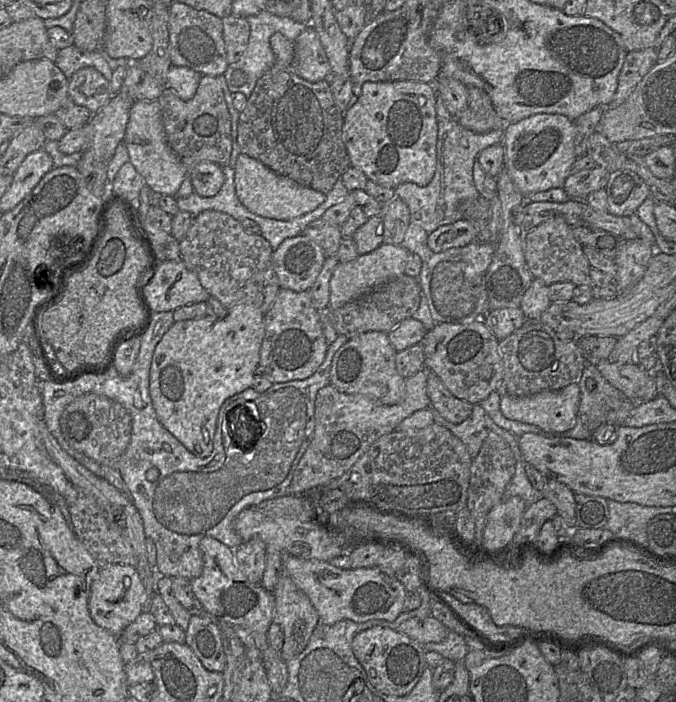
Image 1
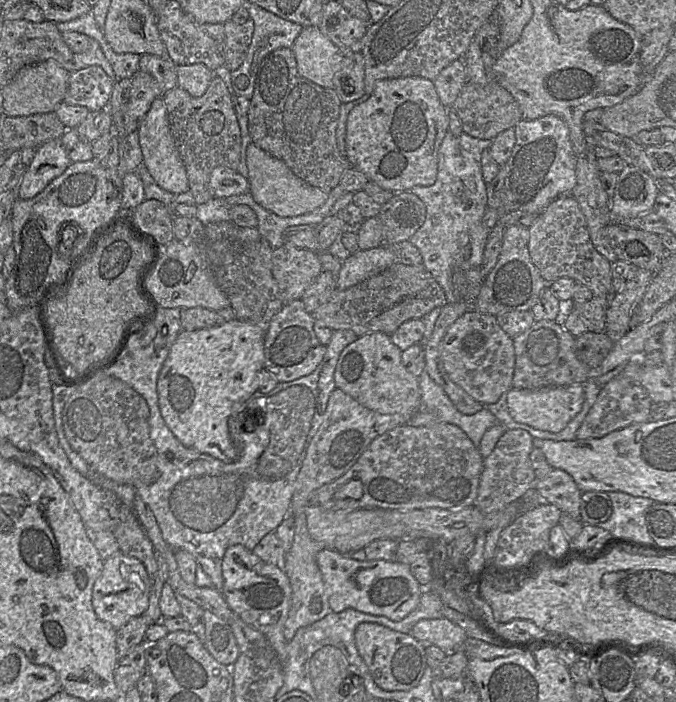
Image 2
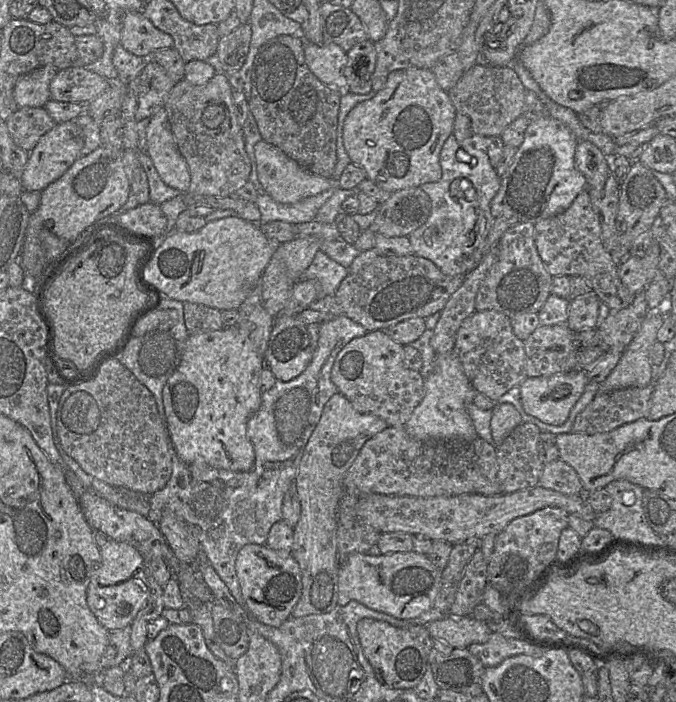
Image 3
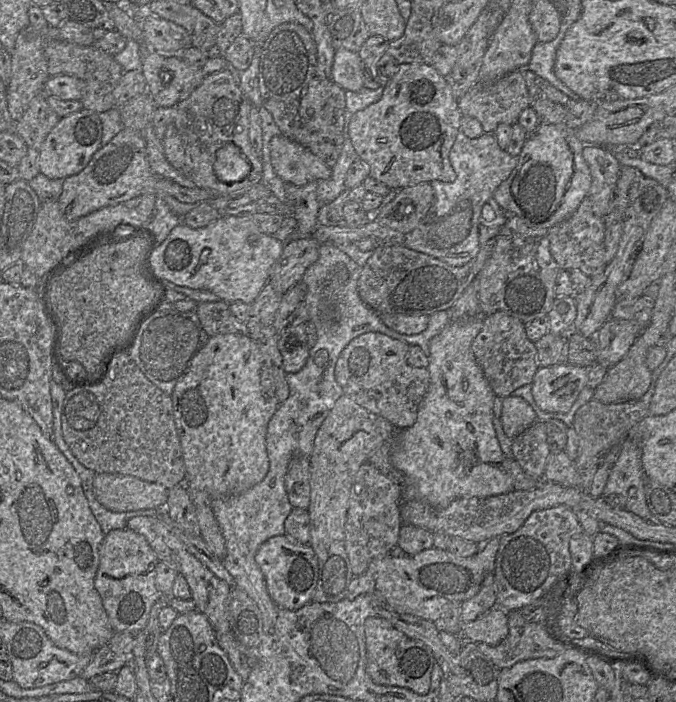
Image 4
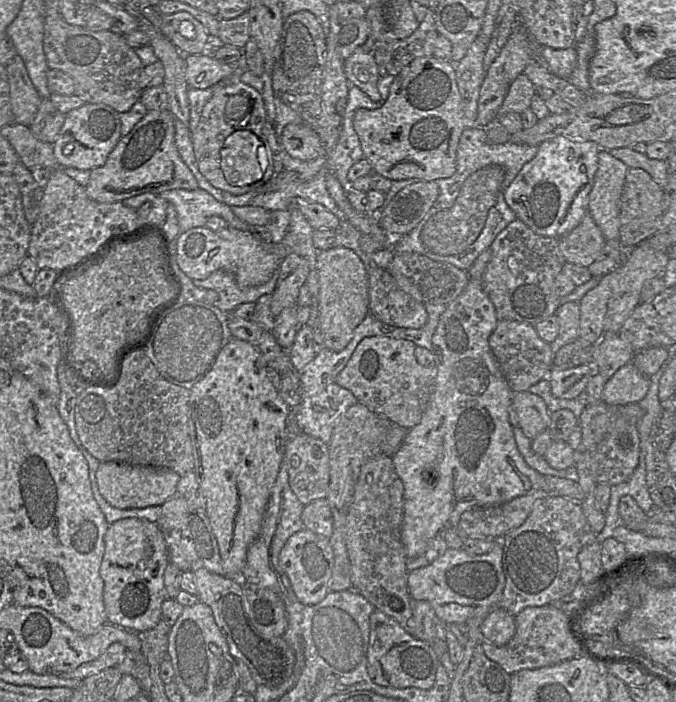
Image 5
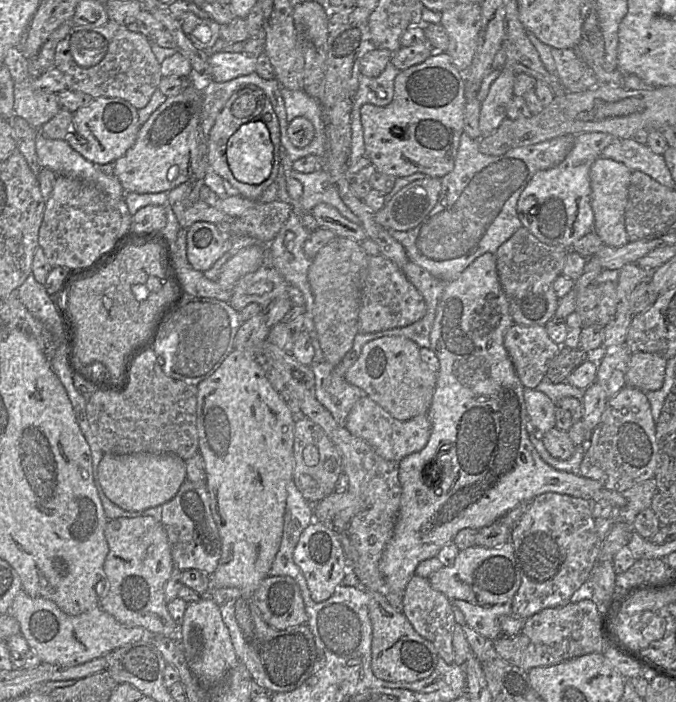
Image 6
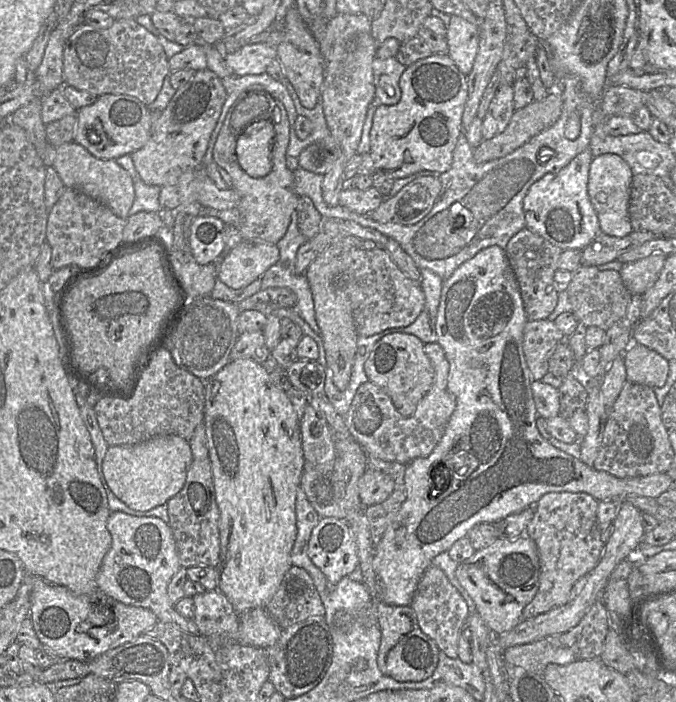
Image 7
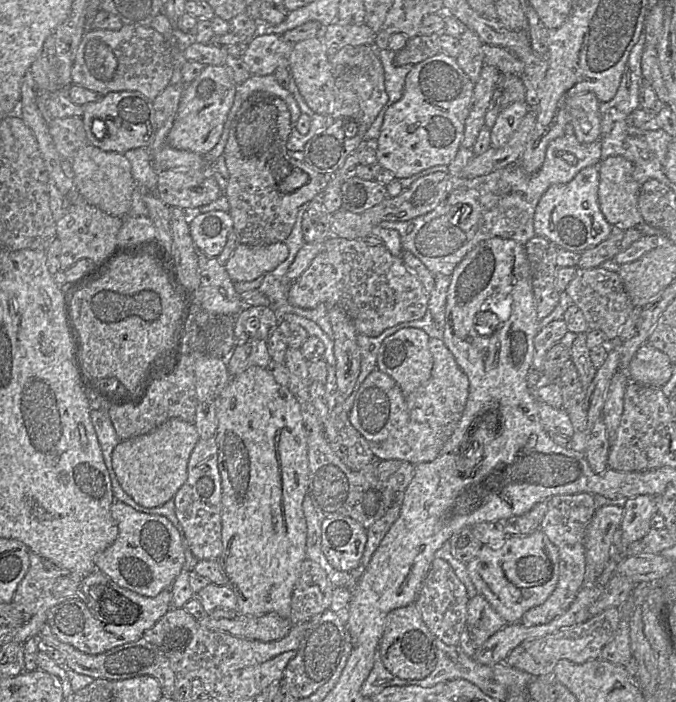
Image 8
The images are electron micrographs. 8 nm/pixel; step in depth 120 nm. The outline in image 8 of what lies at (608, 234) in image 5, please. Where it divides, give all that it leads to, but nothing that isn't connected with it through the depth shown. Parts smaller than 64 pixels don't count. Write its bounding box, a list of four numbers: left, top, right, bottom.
[598,156,645,229]

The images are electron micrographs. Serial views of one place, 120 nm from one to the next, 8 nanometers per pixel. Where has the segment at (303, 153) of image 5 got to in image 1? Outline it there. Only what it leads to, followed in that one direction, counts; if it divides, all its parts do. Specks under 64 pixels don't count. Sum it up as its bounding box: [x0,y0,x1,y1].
[234,154,326,220]

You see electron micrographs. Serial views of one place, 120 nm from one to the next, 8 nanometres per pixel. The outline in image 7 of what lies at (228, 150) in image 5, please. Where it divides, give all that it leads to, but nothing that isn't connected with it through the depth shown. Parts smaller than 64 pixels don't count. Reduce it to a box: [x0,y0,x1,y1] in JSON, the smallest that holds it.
[236,121,273,177]

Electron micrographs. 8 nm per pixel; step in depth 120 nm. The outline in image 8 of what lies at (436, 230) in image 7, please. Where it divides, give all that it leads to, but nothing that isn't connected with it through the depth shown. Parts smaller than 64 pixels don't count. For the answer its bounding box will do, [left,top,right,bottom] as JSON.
[379,123,602,276]

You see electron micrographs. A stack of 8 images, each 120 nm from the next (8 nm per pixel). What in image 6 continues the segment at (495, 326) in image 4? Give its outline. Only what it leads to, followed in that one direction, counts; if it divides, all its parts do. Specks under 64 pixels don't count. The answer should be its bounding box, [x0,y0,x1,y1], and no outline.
[504,323,561,389]

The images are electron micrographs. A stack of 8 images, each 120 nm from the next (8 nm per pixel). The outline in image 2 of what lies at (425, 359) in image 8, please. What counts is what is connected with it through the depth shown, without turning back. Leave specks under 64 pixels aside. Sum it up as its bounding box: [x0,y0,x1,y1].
[334,332,422,416]

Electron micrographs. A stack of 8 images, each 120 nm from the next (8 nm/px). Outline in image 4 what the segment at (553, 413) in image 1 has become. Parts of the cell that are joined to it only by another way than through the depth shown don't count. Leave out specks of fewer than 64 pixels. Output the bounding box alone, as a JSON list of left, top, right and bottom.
[531,363,588,413]

